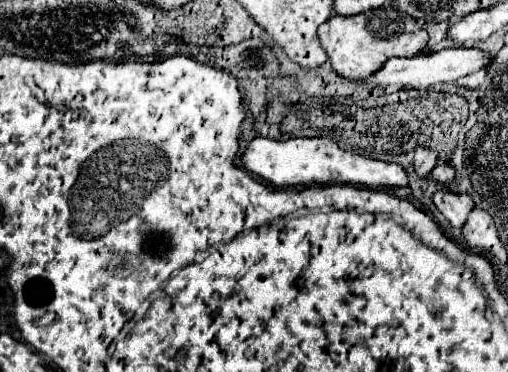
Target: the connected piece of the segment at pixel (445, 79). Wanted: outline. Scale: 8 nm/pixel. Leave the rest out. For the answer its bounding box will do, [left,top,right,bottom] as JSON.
[361,47,489,89]

